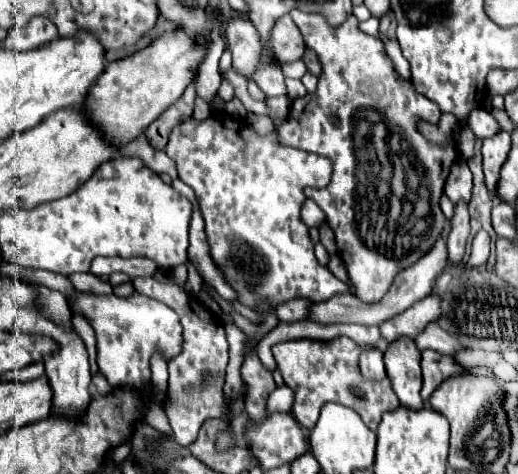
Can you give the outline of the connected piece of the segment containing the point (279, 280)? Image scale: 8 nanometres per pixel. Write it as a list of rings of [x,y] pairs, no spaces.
[[[213,113],[203,121],[183,121],[171,131],[165,153],[175,161],[179,179],[195,191],[205,219],[207,241],[211,243],[211,257],[223,271],[225,281],[237,293],[237,301],[241,305],[257,309],[261,303],[279,305],[299,297],[327,301],[335,295],[351,293],[351,287],[345,281],[337,279],[327,267],[319,265],[309,239],[309,229],[299,217],[299,209],[305,201],[303,189],[327,187],[331,181],[333,165],[327,157],[279,145],[275,141],[275,133],[259,137],[251,125],[227,113]]]

